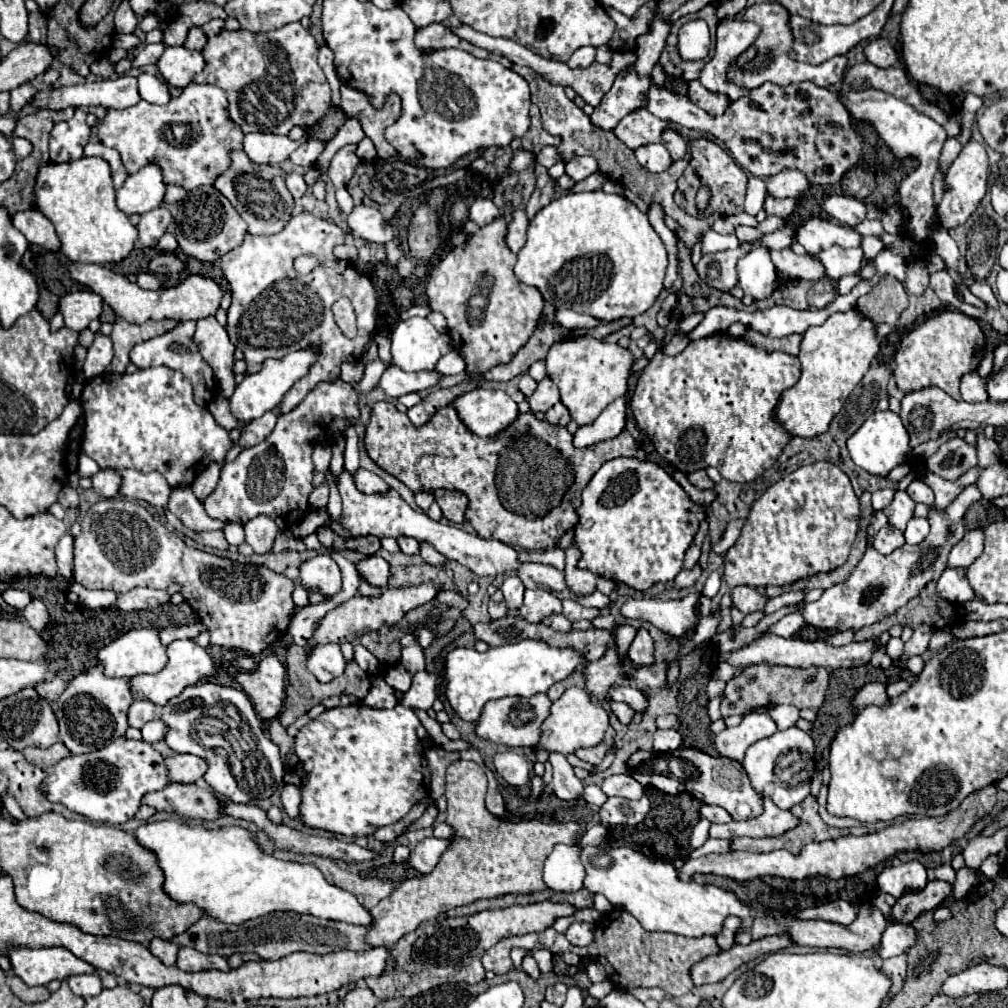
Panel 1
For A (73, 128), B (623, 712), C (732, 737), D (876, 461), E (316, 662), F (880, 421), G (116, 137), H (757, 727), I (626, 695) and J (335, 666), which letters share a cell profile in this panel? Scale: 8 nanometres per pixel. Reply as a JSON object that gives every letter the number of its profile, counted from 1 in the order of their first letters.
{"A":1,"B":2,"C":3,"D":4,"E":5,"F":4,"G":6,"H":3,"I":7,"J":5}

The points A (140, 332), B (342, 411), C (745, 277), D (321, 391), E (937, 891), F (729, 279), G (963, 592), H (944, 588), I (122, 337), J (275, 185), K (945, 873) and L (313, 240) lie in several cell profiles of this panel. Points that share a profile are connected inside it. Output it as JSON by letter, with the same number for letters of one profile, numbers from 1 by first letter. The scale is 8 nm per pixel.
{"A":1,"B":2,"C":3,"D":2,"E":4,"F":5,"G":6,"H":6,"I":1,"J":7,"K":8,"L":9}

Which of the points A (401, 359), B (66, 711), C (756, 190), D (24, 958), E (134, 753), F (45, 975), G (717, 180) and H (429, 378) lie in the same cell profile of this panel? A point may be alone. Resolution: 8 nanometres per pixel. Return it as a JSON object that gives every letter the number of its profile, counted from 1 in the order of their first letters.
{"A":1,"B":2,"C":3,"D":4,"E":5,"F":4,"G":6,"H":7}

